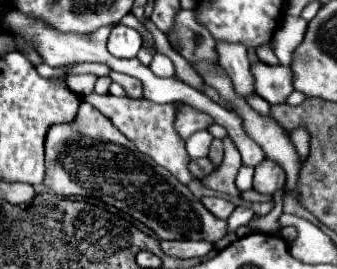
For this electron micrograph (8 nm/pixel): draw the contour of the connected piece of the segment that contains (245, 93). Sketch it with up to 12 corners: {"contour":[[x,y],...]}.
{"contour":[[217,44],[219,64],[235,94],[255,94],[243,44]]}

